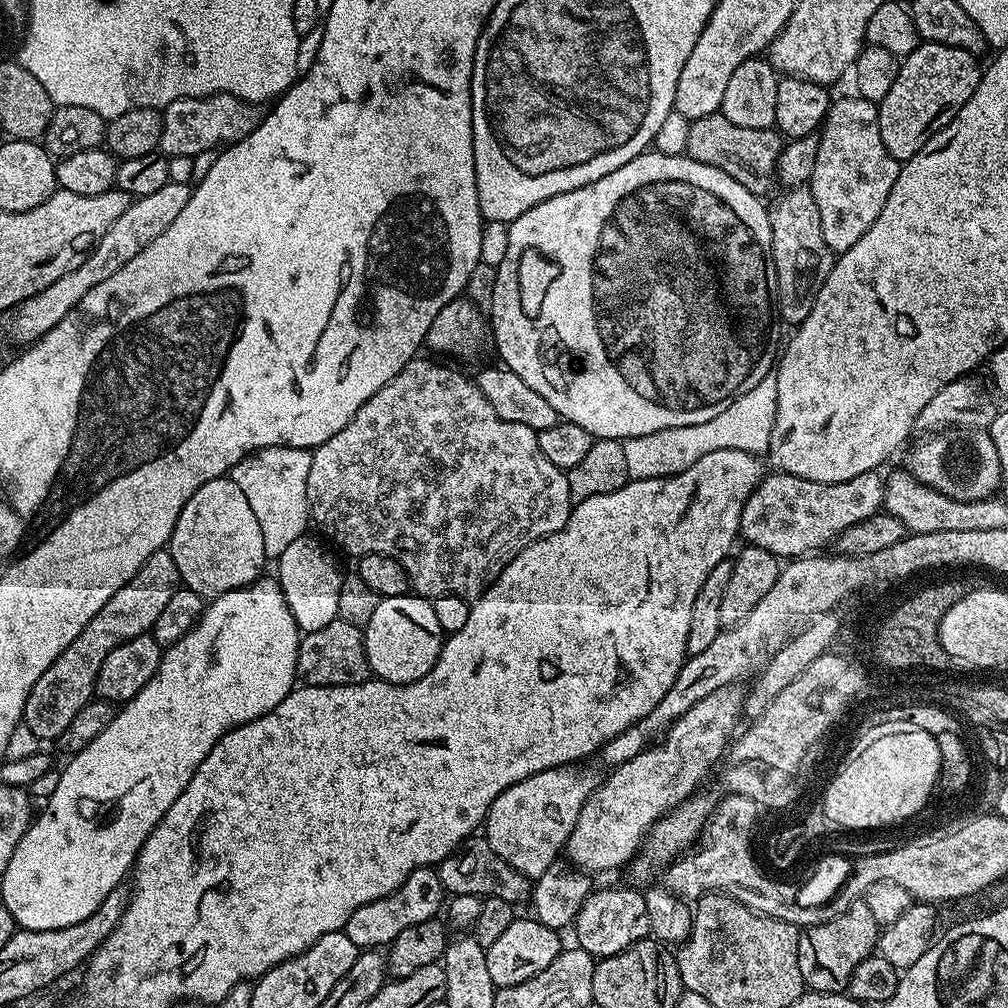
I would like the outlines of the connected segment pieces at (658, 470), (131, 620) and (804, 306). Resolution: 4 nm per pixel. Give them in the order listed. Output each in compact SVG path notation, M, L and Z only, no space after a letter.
M769 374L758 386L730 402L722 414L710 418L710 422L698 422L698 426L678 426L670 430L658 430L654 434L642 434L638 438L623 441L626 450L626 470L634 480L666 478L694 466L698 458L714 454L714 450L742 450L753 454L767 453L774 430L774 418L778 410L778 382Z
M155 552L150 554L150 558L146 558L146 562L142 562L138 574L134 574L134 578L126 582L126 586L119 588L114 598L110 598L110 602L106 602L106 606L102 606L102 610L98 610L98 614L94 614L90 622L86 622L86 630L82 630L82 634L78 634L78 638L74 638L74 642L70 642L70 646L66 646L66 650L62 650L62 654L54 658L46 674L42 674L38 682L34 682L30 698L26 698L22 722L40 742L59 741L62 730L66 730L66 726L74 722L82 706L86 706L94 698L98 670L102 670L106 654L110 654L110 650L114 650L122 642L151 633L154 622L158 622L158 614L162 614L162 609L180 587L182 581L171 552Z
M811 187L790 188L781 193L768 208L772 239L770 263L776 271L774 287L779 319L798 326L814 310L814 298L818 298L818 290L822 290L822 282L830 274L834 254L826 246L826 238L822 238L822 218Z

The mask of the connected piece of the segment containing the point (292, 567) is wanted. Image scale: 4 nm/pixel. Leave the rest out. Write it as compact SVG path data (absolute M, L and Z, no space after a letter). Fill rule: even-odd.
M305 534L290 542L285 553L276 558L276 581L283 591L287 605L295 616L295 622L303 633L320 630L339 619L338 599L343 573L340 572L329 550L318 540Z

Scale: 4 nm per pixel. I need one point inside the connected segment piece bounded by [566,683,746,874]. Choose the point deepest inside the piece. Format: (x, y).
(621, 810)

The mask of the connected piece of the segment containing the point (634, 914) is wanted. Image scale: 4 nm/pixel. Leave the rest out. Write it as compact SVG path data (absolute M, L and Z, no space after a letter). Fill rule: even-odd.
M600 888L591 891L582 908L578 910L574 923L575 943L594 958L616 956L634 942L649 935L650 917L646 910L643 891L632 888ZM639 891L639 892L635 892Z

